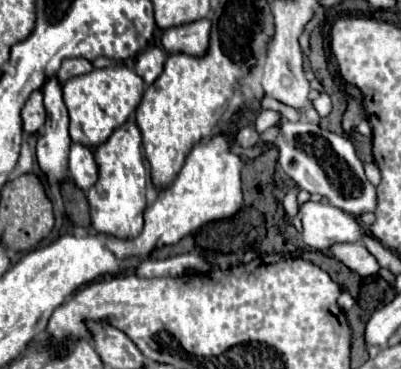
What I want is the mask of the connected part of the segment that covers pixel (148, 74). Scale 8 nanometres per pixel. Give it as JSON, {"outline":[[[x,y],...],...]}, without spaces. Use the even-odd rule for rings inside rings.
{"outline":[[[149,47],[147,51],[139,53],[137,61],[135,61],[135,71],[137,75],[147,83],[151,85],[163,71],[163,63],[165,63],[165,57],[167,53],[159,47]]]}

